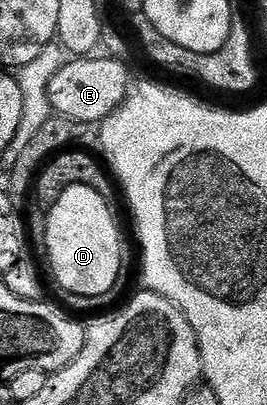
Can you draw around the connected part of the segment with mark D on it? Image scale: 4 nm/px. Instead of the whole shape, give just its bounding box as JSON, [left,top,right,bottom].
[46,185,123,297]

